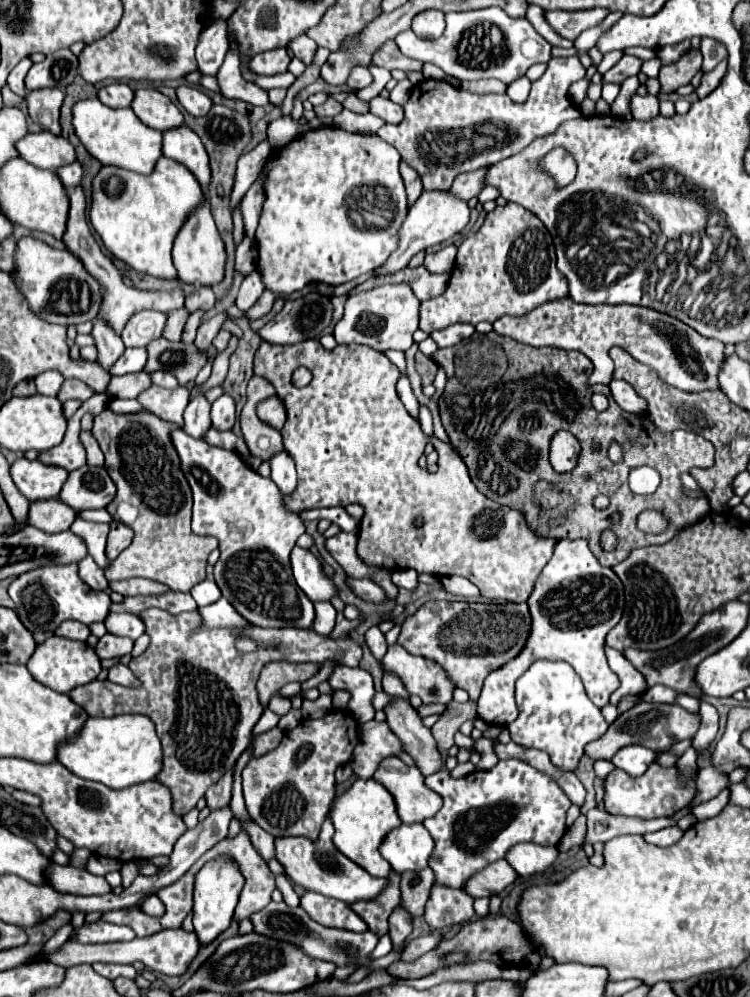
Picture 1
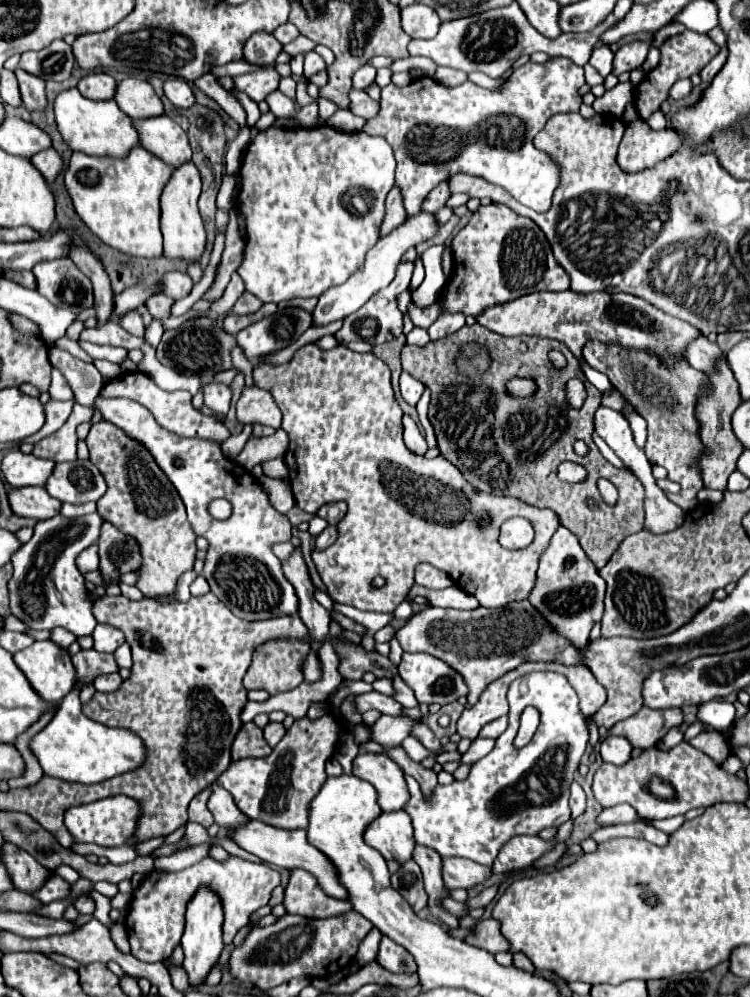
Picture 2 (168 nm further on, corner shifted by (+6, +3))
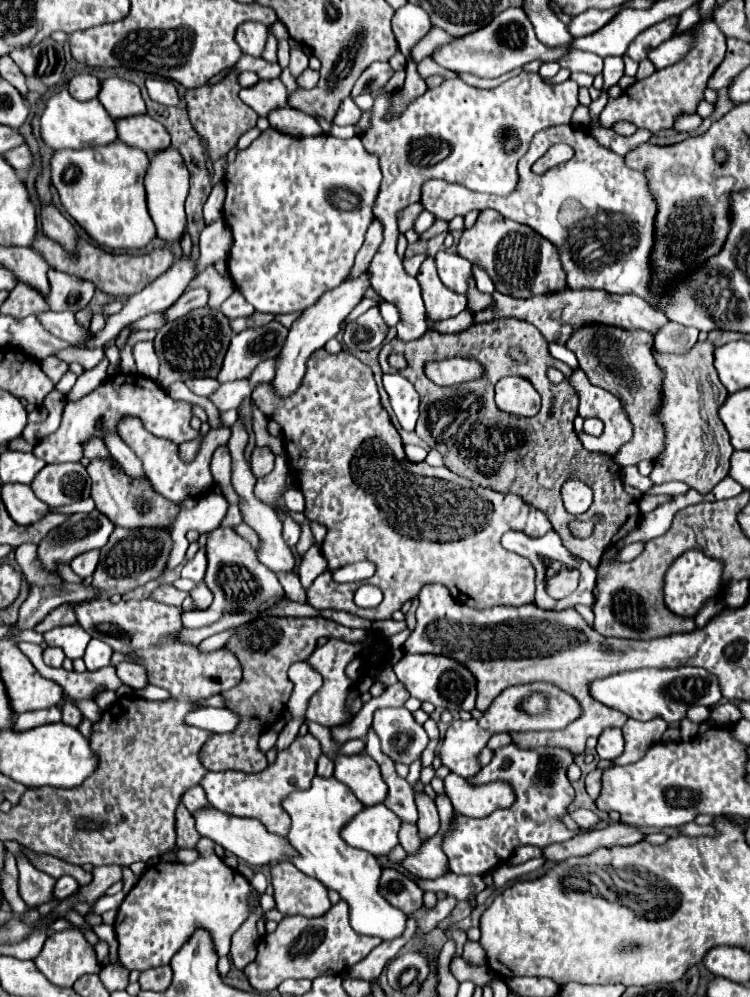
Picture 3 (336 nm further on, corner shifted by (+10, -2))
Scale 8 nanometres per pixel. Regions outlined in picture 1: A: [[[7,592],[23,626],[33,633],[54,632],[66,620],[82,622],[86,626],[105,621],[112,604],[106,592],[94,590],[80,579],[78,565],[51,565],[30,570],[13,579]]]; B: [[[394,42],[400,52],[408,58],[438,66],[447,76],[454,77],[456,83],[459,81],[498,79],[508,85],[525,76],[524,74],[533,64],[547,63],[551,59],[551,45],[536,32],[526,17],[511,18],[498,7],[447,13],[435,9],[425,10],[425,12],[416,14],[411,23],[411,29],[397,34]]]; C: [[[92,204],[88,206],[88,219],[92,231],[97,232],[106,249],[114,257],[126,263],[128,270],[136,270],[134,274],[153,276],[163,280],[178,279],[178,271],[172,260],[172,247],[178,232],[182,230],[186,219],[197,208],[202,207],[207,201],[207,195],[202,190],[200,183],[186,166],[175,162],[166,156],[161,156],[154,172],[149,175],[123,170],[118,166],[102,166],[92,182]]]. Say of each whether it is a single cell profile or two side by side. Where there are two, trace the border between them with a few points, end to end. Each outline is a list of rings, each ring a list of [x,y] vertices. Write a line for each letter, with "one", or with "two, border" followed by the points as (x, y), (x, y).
A: one
B: two, border (445, 13), (444, 29), (438, 37), (422, 38), (411, 28)
C: one

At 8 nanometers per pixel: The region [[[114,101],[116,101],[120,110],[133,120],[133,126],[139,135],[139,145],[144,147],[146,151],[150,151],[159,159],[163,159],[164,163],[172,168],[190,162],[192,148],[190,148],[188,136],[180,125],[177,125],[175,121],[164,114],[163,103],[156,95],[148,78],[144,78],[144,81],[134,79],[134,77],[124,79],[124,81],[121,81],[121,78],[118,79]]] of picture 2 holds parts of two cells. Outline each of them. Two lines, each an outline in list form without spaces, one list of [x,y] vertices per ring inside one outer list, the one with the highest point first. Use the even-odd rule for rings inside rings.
[[[148,78],[118,79],[114,101],[124,114],[129,115],[132,120],[148,119],[164,114],[163,103],[156,95]]]
[[[165,114],[135,119],[133,126],[139,135],[139,145],[163,159],[169,167],[183,166],[192,159],[192,148],[184,129]]]

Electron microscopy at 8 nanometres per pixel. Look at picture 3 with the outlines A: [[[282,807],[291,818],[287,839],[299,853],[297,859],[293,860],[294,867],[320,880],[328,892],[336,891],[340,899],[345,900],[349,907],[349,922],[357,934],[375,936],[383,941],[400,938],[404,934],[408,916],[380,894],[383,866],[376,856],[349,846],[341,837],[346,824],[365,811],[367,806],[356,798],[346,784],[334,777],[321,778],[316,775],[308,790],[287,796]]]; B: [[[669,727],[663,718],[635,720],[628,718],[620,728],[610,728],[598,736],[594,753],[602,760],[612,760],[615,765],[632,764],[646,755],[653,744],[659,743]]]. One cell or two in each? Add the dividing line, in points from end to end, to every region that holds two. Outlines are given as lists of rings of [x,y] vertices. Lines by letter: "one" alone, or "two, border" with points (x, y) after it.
A: one
B: two, border (621, 729), (624, 747), (615, 761)

